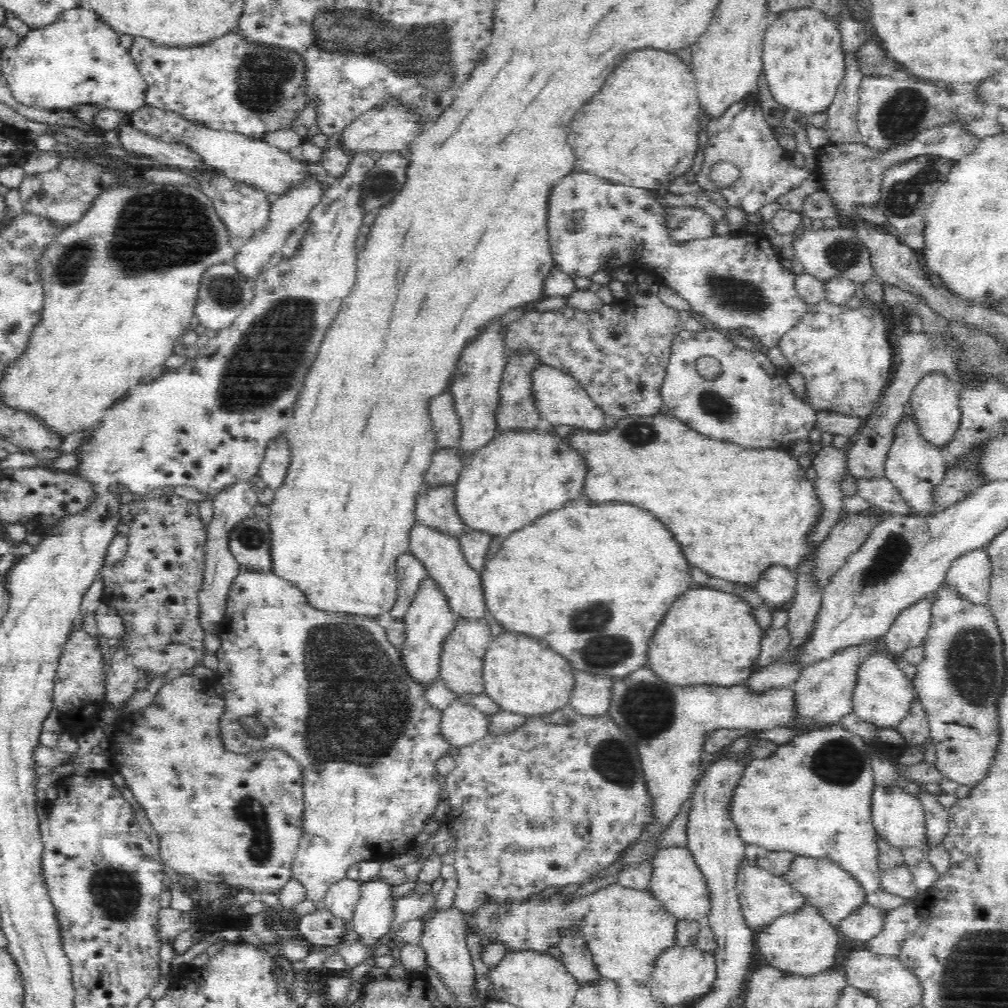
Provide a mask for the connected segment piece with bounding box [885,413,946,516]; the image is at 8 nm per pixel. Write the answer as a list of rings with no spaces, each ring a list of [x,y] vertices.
[[[912,413],[901,418],[894,434],[894,440],[885,460],[885,477],[898,488],[904,499],[908,501],[909,506],[923,512],[922,516],[933,514],[931,492],[933,486],[939,483],[939,480],[943,477],[946,460],[940,454],[940,450],[929,446],[925,440],[919,438]]]

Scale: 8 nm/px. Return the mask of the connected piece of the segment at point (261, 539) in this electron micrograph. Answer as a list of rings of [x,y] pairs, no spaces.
[[[254,515],[242,520],[230,532],[230,550],[243,571],[273,572],[270,552],[270,527]]]

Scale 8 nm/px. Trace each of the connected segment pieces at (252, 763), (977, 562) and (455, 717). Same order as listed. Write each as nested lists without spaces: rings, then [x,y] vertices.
[[[193,674],[172,675],[158,689],[155,699],[152,703],[132,715],[122,715],[120,724],[115,726],[114,731],[107,739],[106,745],[109,746],[114,756],[111,758],[118,766],[120,773],[126,780],[126,785],[130,788],[130,792],[134,794],[134,798],[141,806],[141,814],[147,820],[150,820],[154,830],[160,839],[159,852],[163,860],[164,866],[168,866],[176,873],[184,873],[190,875],[194,879],[204,882],[234,882],[234,886],[245,886],[246,889],[251,889],[258,896],[262,893],[279,894],[283,886],[290,880],[291,872],[289,865],[291,860],[296,856],[301,832],[302,832],[302,769],[300,764],[292,760],[289,756],[284,755],[280,751],[259,751],[249,754],[234,754],[224,750],[222,741],[218,736],[219,717],[222,716],[224,701],[218,692],[214,691],[214,687],[206,688],[202,685],[202,680]]]
[[[984,548],[959,556],[950,565],[945,586],[962,600],[972,604],[987,604],[991,577],[991,562]]]
[[[456,698],[443,712],[441,730],[448,743],[460,749],[485,738],[489,724],[486,712]]]

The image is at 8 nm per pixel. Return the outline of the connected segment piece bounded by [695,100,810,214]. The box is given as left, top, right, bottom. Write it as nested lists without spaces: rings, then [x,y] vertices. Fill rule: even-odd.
[[[746,100],[744,108],[736,106],[734,103],[717,117],[710,119],[707,124],[708,144],[701,148],[699,163],[696,168],[696,182],[705,191],[712,191],[722,194],[726,198],[729,206],[744,210],[747,214],[755,213],[760,208],[776,202],[780,195],[798,187],[810,173],[796,166],[788,156],[786,149],[778,143],[776,133],[768,125],[758,102]]]

